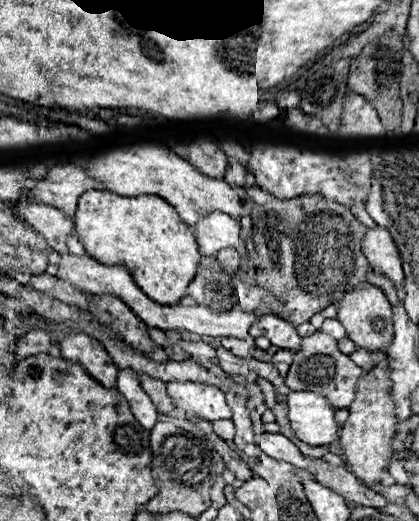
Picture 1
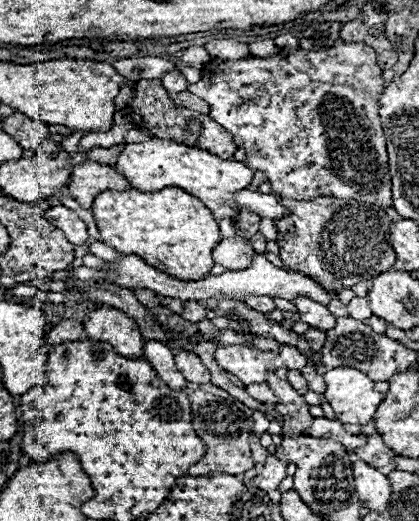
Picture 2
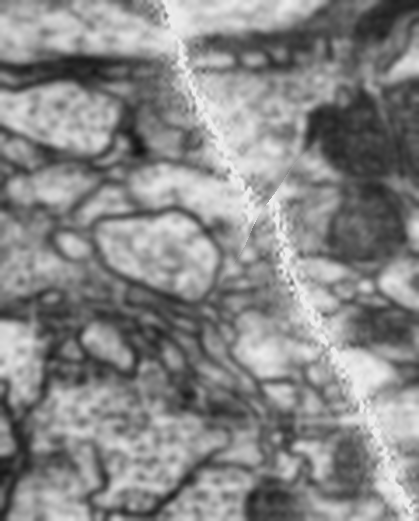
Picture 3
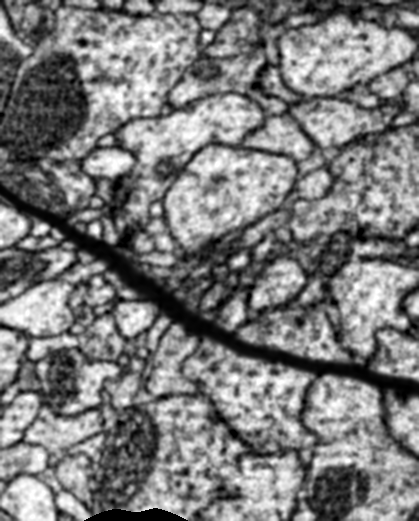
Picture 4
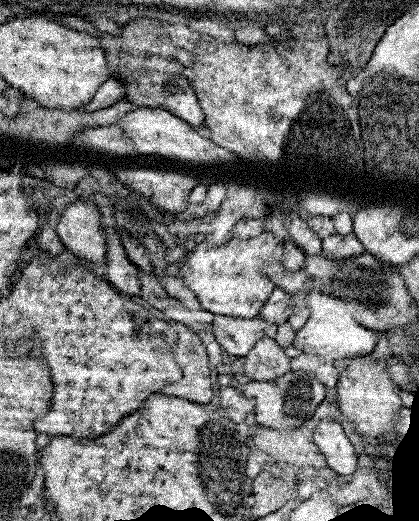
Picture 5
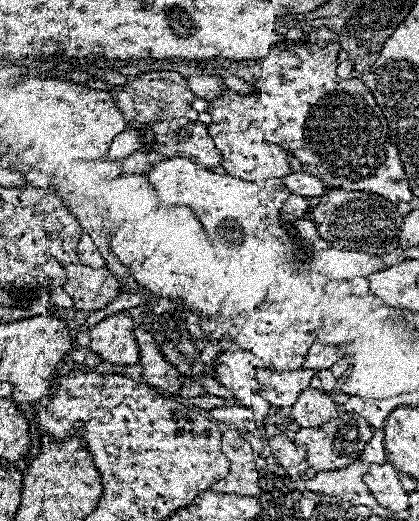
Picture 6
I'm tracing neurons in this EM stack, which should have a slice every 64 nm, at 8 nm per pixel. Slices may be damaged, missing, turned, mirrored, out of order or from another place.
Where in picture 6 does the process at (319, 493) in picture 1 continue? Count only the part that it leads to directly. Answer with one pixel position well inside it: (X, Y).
(384, 481)

